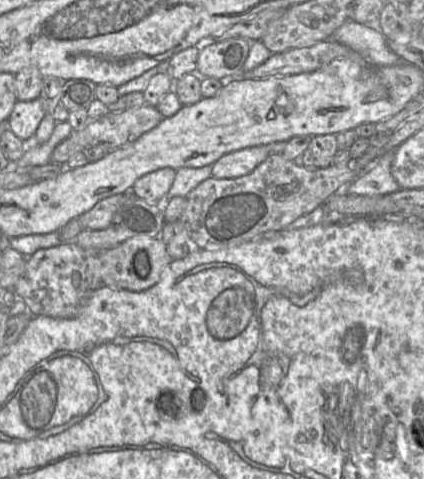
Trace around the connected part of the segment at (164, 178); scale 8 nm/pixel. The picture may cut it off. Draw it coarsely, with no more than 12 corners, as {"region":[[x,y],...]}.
{"region":[[165,167],[137,179],[131,192],[163,203],[176,170]]}

